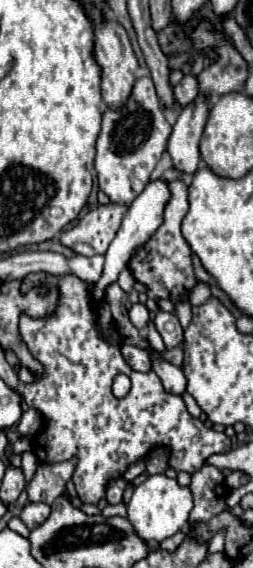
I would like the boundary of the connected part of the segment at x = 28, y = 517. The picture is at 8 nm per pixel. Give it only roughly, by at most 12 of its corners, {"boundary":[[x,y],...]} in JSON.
{"boundary":[[27,503],[19,517],[35,529],[49,517],[45,503]]}

